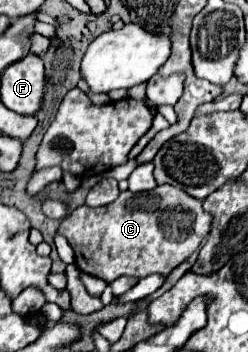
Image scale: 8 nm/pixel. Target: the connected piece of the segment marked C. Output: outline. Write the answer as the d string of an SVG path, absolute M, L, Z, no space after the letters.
M102 179L90 189L86 205L74 209L58 227L58 233L64 235L74 249L74 263L82 273L104 279L106 283L112 283L122 275L142 279L160 273L168 277L210 233L212 215L202 209L202 201L186 195L178 187L162 185L144 193L118 193L116 179Z

